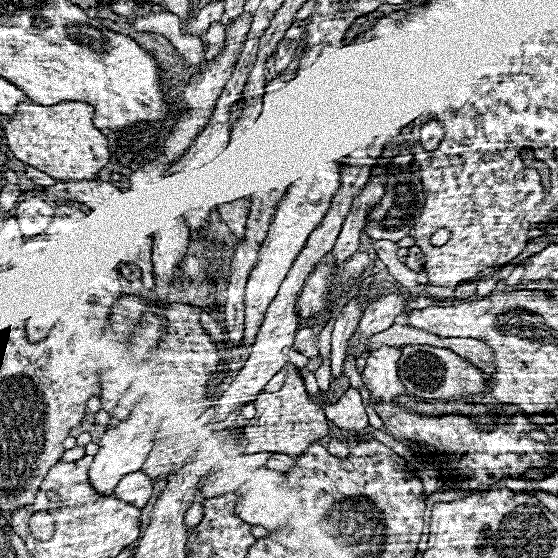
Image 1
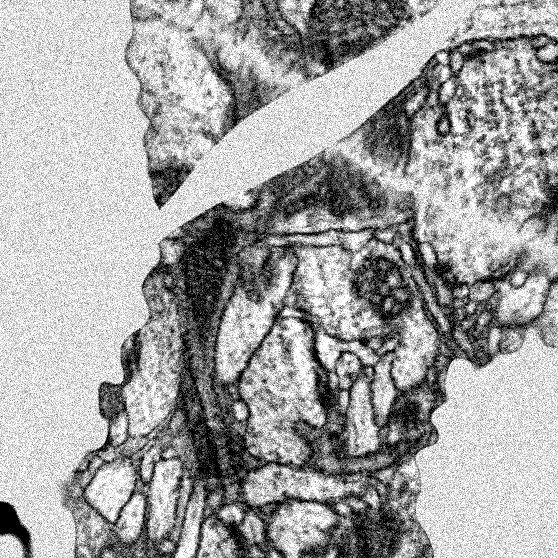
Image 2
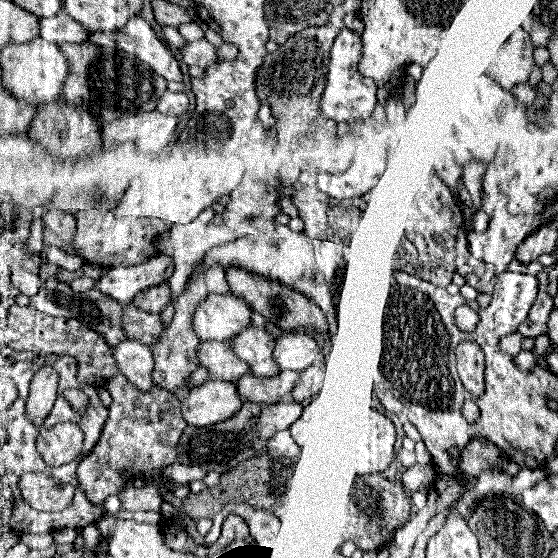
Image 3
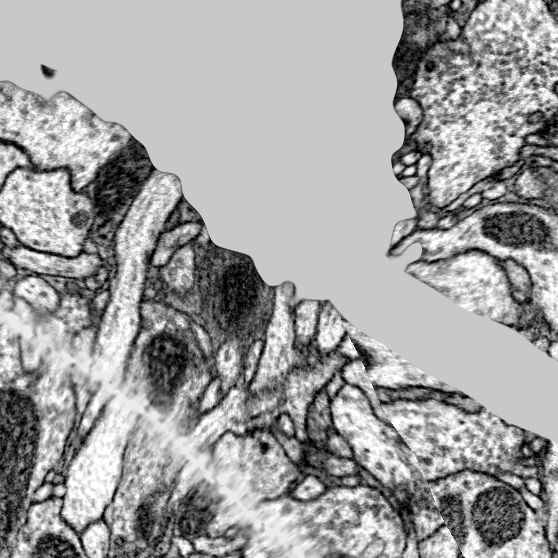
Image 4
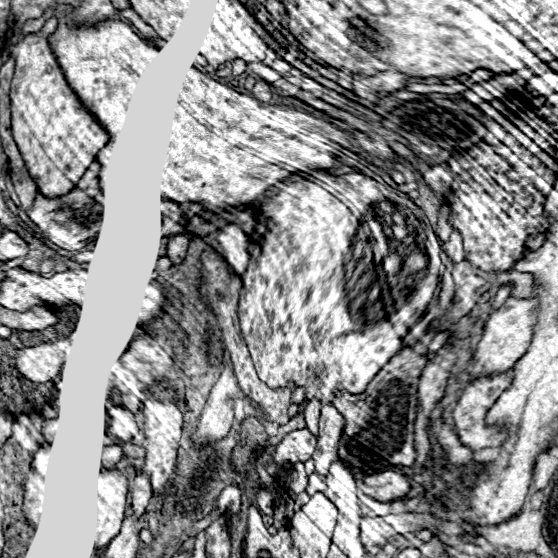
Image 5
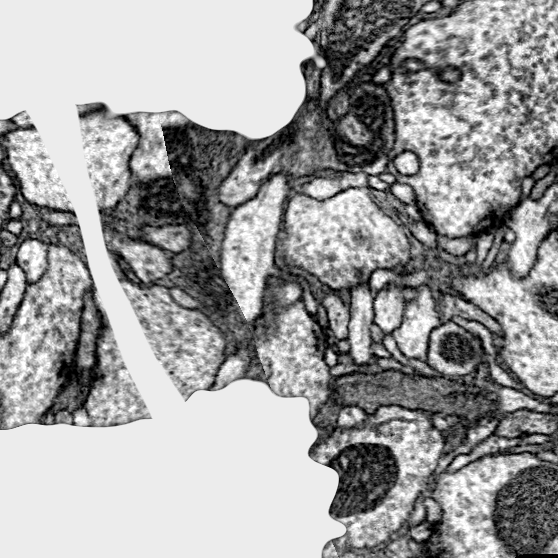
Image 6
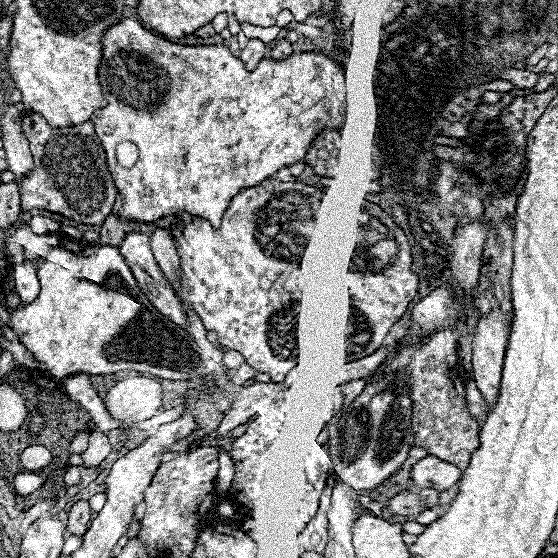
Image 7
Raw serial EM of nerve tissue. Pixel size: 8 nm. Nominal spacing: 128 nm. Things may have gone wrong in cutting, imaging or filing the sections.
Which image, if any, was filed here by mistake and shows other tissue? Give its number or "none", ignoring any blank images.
3

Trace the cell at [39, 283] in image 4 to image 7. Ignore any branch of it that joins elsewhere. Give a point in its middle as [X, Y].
[7, 202]

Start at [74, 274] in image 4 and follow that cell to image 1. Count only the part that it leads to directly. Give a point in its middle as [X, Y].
[101, 197]

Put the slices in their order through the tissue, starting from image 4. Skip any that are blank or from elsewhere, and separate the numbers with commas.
4, 1, 6, 2, 5, 7

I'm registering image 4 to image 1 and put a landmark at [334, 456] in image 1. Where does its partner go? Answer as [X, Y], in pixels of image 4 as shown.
[312, 507]

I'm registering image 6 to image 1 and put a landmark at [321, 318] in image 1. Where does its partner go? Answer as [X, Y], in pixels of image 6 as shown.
[335, 272]

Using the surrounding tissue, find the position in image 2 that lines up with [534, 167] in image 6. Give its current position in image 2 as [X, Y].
[524, 216]

